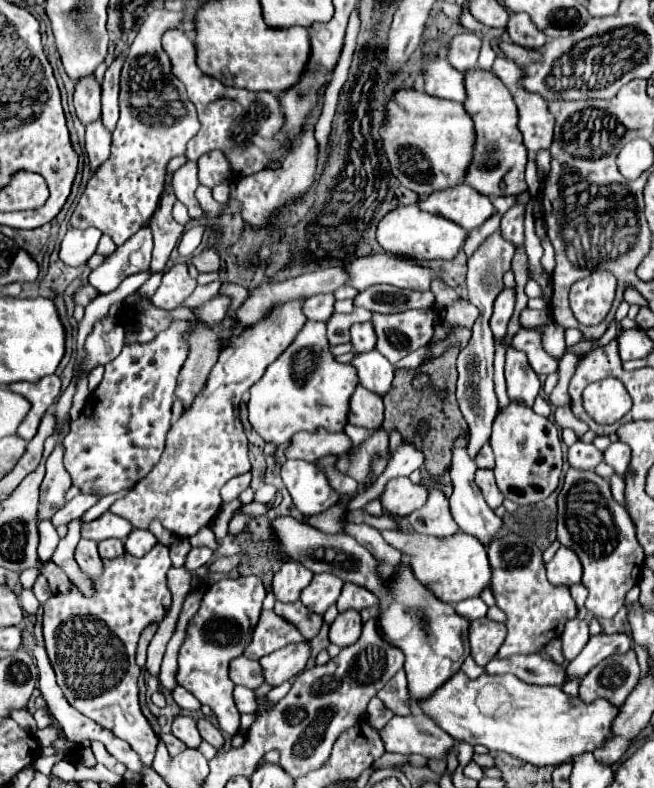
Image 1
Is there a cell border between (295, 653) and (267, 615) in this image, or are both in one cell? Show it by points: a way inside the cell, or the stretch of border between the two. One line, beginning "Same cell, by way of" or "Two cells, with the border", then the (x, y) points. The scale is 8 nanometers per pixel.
Two cells, with the border (259, 661), (262, 656), (267, 656), (284, 646), (299, 644), (308, 640)

